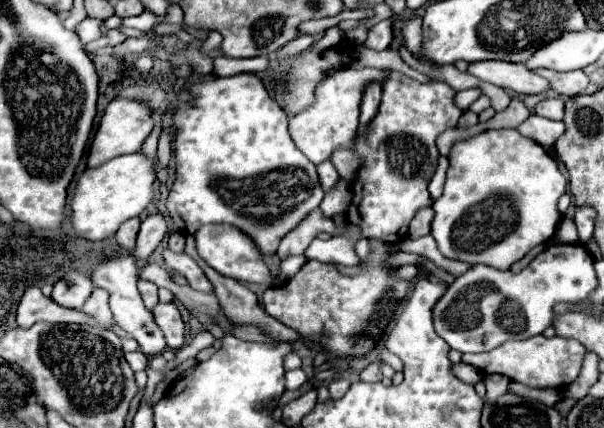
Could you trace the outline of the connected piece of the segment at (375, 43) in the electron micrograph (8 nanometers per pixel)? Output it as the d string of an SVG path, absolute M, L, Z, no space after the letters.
M381 20L369 30L365 46L371 50L382 51L389 48L391 42L393 42L393 20Z

